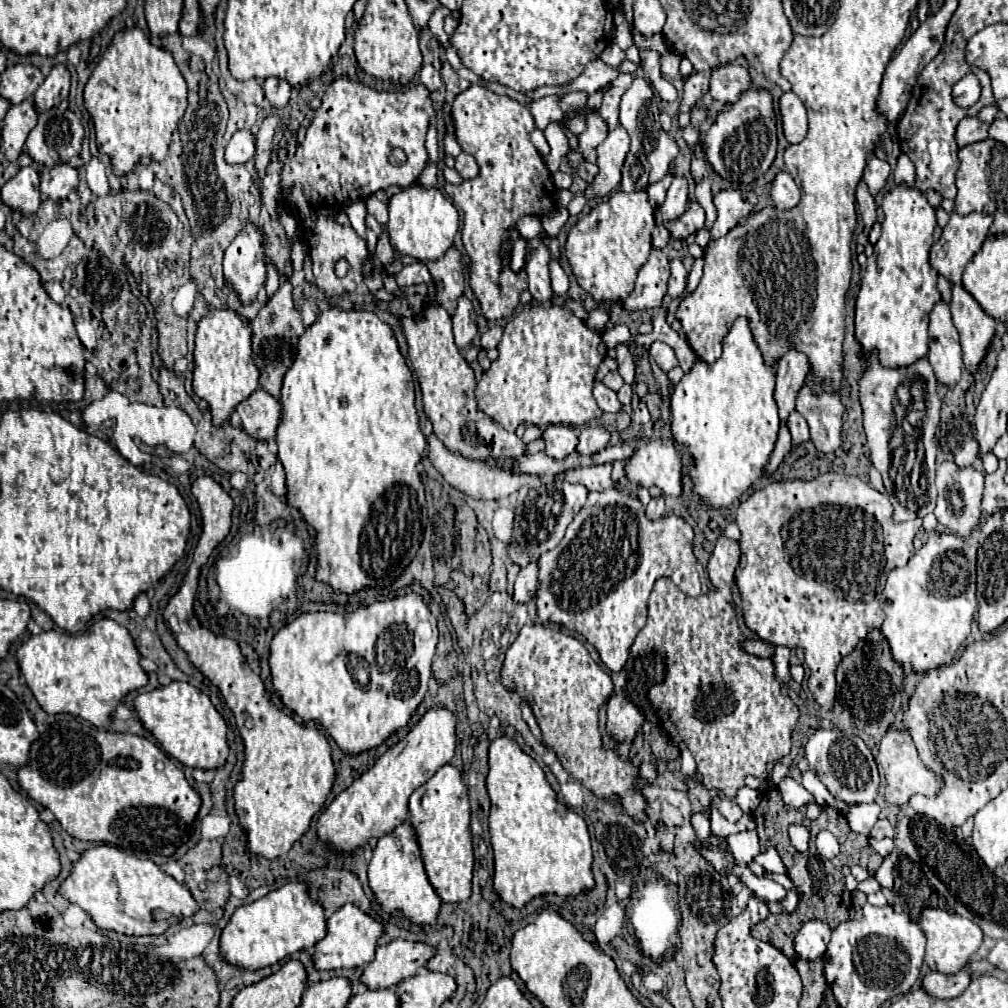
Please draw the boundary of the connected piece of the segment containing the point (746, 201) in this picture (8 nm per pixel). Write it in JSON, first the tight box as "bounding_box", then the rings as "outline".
{"bounding_box":[711,190,757,240],"outline":[[[721,190],[713,196],[713,202],[717,206],[717,220],[711,228],[711,240],[717,240],[751,214],[757,204],[757,196],[745,190]]]}

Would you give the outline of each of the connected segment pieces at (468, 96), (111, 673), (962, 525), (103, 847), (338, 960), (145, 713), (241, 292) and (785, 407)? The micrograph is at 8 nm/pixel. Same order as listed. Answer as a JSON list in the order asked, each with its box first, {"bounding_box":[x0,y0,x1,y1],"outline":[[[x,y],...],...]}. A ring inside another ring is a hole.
[{"bounding_box":[443,84,557,324],"outline":[[[471,84],[453,100],[451,118],[459,146],[477,160],[481,174],[461,184],[445,182],[443,190],[457,210],[463,212],[461,238],[471,260],[469,286],[479,300],[483,316],[493,324],[499,318],[509,318],[519,304],[521,292],[527,290],[525,268],[513,272],[509,256],[501,258],[501,244],[513,244],[519,238],[517,220],[521,216],[543,218],[551,214],[557,208],[557,188],[543,156],[529,140],[535,120],[519,102]]]},{"bounding_box":[15,618,149,728],"outline":[[[101,618],[83,634],[47,630],[31,634],[15,652],[19,674],[47,714],[73,714],[103,728],[127,692],[143,688],[149,678],[139,666],[139,652],[127,628]]]},{"bounding_box":[935,462,983,538],"outline":[[[943,462],[937,468],[937,506],[935,516],[941,526],[949,532],[969,538],[973,528],[979,524],[981,516],[981,500],[983,500],[983,474],[975,468],[957,468],[953,462]]]},{"bounding_box":[59,844,199,936],"outline":[[[97,844],[85,850],[79,860],[73,862],[71,874],[61,882],[59,894],[81,906],[97,928],[129,936],[163,934],[199,910],[185,884],[169,878],[169,874],[151,860],[129,856],[113,844]]]},{"bounding_box":[313,906,383,970],"outline":[[[343,906],[331,918],[327,918],[327,934],[315,944],[313,964],[315,970],[337,970],[337,968],[363,968],[373,962],[375,942],[383,934],[383,926],[371,916],[361,912],[357,906]]]},{"bounding_box":[133,682,229,770],"outline":[[[169,682],[149,692],[141,692],[133,700],[133,708],[141,724],[155,736],[167,756],[173,756],[177,762],[189,768],[215,770],[225,764],[229,746],[227,746],[227,726],[221,714],[211,704],[209,696],[187,682]]]},{"bounding_box":[223,224,265,304],"outline":[[[245,224],[229,244],[223,258],[223,274],[229,286],[237,292],[241,304],[251,304],[257,298],[257,292],[265,282],[263,236],[259,228]]]},{"bounding_box":[775,350,809,422],"outline":[[[789,350],[777,366],[777,384],[775,384],[775,402],[779,406],[779,418],[781,422],[787,420],[787,416],[795,410],[795,398],[799,388],[805,384],[805,378],[809,374],[809,362],[805,354],[797,350]]]}]

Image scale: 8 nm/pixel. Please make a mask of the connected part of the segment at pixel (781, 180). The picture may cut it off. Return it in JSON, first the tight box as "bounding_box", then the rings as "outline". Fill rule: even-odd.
{"bounding_box":[771,172,801,210],"outline":[[[779,172],[775,176],[775,180],[771,182],[771,200],[775,204],[775,208],[787,210],[791,206],[797,206],[801,198],[799,186],[795,184],[795,180],[791,178],[789,172]]]}

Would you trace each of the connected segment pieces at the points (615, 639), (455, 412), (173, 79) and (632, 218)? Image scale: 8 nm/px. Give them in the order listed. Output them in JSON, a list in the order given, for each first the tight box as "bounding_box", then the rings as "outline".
[{"bounding_box":[537,488,701,672],"outline":[[[615,488],[603,492],[589,492],[585,506],[567,526],[565,538],[557,548],[545,552],[537,560],[539,568],[539,590],[537,590],[537,614],[545,624],[561,624],[567,630],[581,634],[589,644],[595,646],[603,664],[619,672],[623,670],[629,648],[637,632],[647,620],[647,598],[657,578],[671,576],[671,580],[689,596],[701,594],[701,582],[697,572],[697,560],[693,554],[693,528],[679,516],[663,516],[657,522],[649,522],[639,512],[627,508],[627,494]]]},{"bounding_box":[403,302,525,460],"outline":[[[429,302],[423,318],[403,322],[403,332],[409,344],[409,360],[413,364],[417,382],[423,394],[423,408],[433,424],[433,432],[449,450],[459,452],[469,460],[503,460],[519,458],[525,452],[525,444],[515,432],[507,432],[501,424],[493,422],[475,402],[475,376],[473,368],[465,362],[461,350],[457,350],[451,332],[451,318],[445,308]]]},{"bounding_box":[85,28,187,176],"outline":[[[129,28],[115,34],[111,46],[105,50],[101,62],[85,84],[85,108],[93,118],[99,152],[111,158],[115,176],[125,176],[141,162],[141,158],[149,158],[153,162],[167,158],[171,134],[177,130],[177,124],[187,108],[187,84],[167,50],[153,46],[143,30]]]},{"bounding_box":[565,190,653,302],"outline":[[[645,190],[635,192],[613,192],[605,202],[597,204],[589,214],[579,218],[569,230],[565,242],[565,256],[579,286],[593,296],[595,302],[625,302],[625,288],[633,288],[639,268],[647,262],[651,252],[651,228],[653,228],[653,206],[647,200]]]}]

